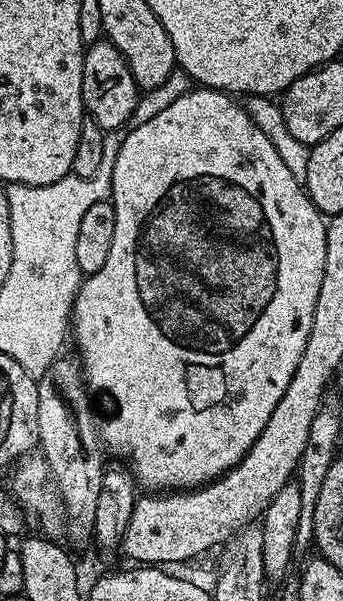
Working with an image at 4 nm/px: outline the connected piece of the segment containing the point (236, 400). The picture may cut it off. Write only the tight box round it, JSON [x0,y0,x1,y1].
[71,88,327,492]

